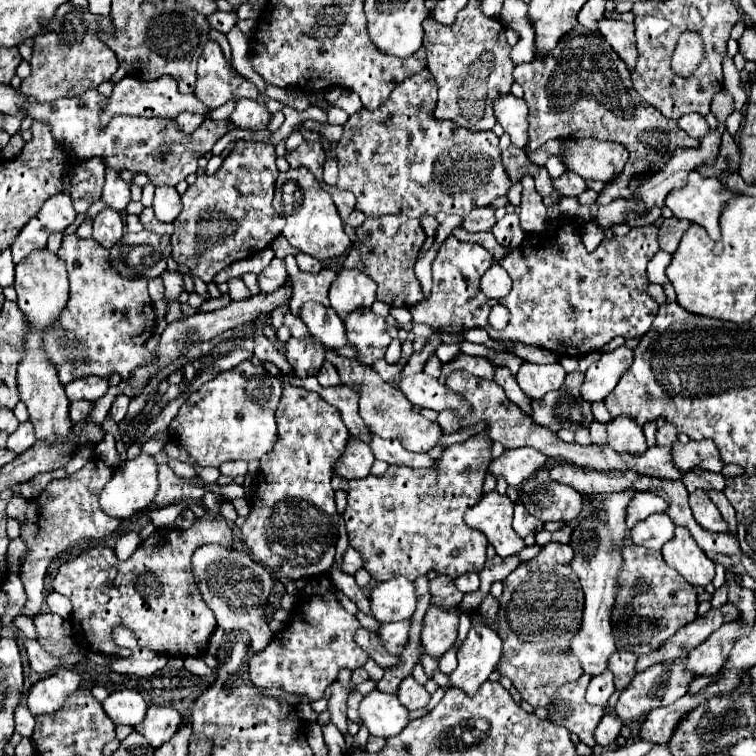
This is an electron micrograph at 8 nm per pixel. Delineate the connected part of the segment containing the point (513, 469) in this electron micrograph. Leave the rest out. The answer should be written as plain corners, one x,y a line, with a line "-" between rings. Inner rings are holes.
522,447
522,449
506,449
498,459
494,459
488,467
488,473
498,477
504,477
510,487
520,487
530,475
534,475
548,457
538,453
536,449

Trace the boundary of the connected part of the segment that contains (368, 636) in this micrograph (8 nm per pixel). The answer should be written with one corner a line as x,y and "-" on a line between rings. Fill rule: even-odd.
358,629
356,633
354,633
354,641
370,655
370,659
374,659
380,667
394,667
394,665
398,665
400,663
400,659
398,657
394,657
394,655
390,655
390,653
386,653
386,649
382,647
382,643
380,643
380,639
376,637
376,633
374,631
368,631
368,629

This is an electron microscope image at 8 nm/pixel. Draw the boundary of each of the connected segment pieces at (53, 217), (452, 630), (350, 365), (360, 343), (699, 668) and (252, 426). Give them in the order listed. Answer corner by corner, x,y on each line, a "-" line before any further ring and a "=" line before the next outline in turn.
58,193
50,197
40,213
28,221
28,225
18,233
12,249
14,263
28,257
34,249
44,249
46,241
52,233
64,231
76,219
76,211
72,207
72,199
68,193
=
430,607
424,617
424,627
420,633
420,645
424,651
440,659
454,643
456,643
456,631
458,631
458,619
460,619
460,609
438,609
=
326,349
326,359
332,361
340,373
340,379
344,385
358,385
360,387
360,417
368,425
368,429
382,437
382,439
398,439
408,451
430,451
438,439
442,437
442,429
436,421
424,419
420,413
412,411
410,401
406,401
404,393
392,387
390,383
384,383
380,375
366,365
360,365
356,359
346,359
340,355
334,355
332,349
=
356,309
354,313
350,313
350,317
346,317
344,327
348,343
358,351
358,361
372,365
376,359
384,357
392,341
386,333
384,317
372,313
372,309
=
732,621
714,631
702,645
690,651
688,669
694,675
714,675
722,671
734,643
738,641
738,629
742,629
738,621
=
242,361
242,365
218,373
218,377
192,393
172,419
168,433
188,451
192,465
220,467
224,461
260,459
278,439
274,413
280,395
282,387
276,377
268,375
262,365

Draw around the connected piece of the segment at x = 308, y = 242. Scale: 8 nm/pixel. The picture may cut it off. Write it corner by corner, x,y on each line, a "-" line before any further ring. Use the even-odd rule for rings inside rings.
306,167
290,169
290,171
278,175
274,209
278,211
278,215
282,215
286,219
286,227
284,227
282,235
298,251
302,251
318,261
324,261
324,259
334,259
334,257
344,255
344,251
350,247
350,237
342,229
342,219
336,211
336,205
332,201
330,193
326,193
320,187
316,177

